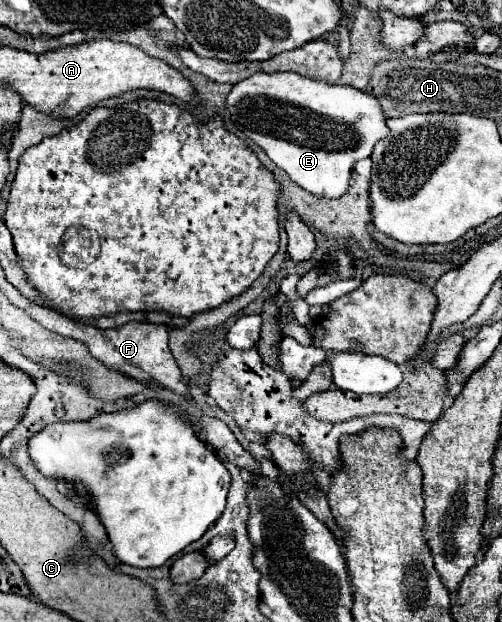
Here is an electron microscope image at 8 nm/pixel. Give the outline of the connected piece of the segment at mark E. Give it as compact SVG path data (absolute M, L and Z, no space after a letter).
M258 72L234 84L226 108L234 124L298 186L326 198L340 198L348 190L354 162L368 158L374 144L390 132L376 98L296 72Z

